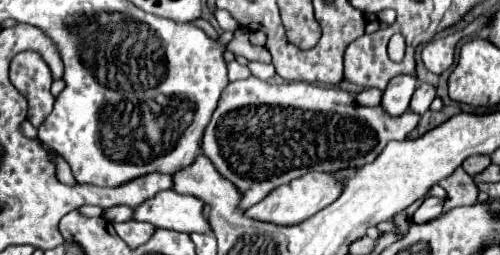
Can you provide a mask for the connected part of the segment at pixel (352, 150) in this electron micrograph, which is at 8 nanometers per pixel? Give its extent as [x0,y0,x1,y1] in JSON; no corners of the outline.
[202,77,420,209]

